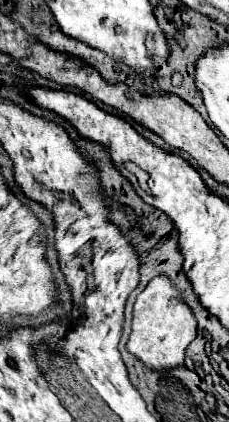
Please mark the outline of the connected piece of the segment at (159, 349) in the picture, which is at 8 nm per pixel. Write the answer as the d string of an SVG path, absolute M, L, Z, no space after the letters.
M154 277L134 303L132 333L128 337L126 349L134 357L138 357L148 369L164 371L180 367L184 363L186 347L194 341L194 337L196 337L196 319L192 309L180 299L178 289L172 289L168 277Z

